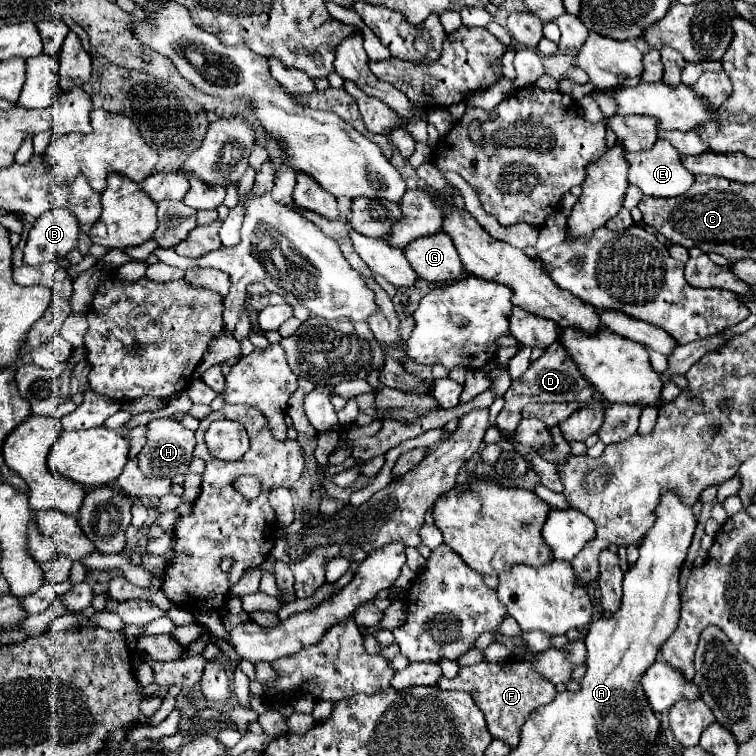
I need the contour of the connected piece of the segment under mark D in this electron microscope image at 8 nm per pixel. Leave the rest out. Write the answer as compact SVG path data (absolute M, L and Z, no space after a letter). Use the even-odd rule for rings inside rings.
M553 342L545 350L545 354L541 358L537 358L527 368L527 372L521 378L511 382L511 388L503 396L505 398L505 406L499 412L499 416L497 416L497 428L503 434L513 432L513 428L517 428L517 424L523 418L521 416L523 410L519 410L519 408L523 408L525 404L533 404L533 402L539 402L539 404L545 404L545 402L579 402L579 404L585 404L585 402L589 402L593 398L593 394L595 394L595 390L581 376L581 372L577 370L573 358L569 356L569 352L559 342ZM511 390L513 390L513 394L511 394Z

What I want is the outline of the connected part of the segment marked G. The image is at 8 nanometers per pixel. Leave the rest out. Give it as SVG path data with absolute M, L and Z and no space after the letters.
M445 232L421 236L405 248L405 256L427 282L455 282L463 274L463 262L453 240Z

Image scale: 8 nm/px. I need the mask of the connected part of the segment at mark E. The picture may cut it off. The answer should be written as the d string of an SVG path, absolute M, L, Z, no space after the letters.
M657 140L657 144L649 152L625 152L625 156L629 160L629 184L639 186L645 196L655 196L655 198L681 196L695 182L695 176L683 166L681 154L667 140Z

